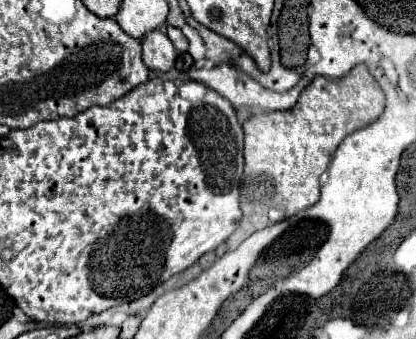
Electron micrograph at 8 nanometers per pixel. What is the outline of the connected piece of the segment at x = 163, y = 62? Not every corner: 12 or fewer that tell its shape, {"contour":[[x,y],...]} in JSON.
{"contour":[[161,30],[141,38],[147,68],[169,72],[177,52]]}

